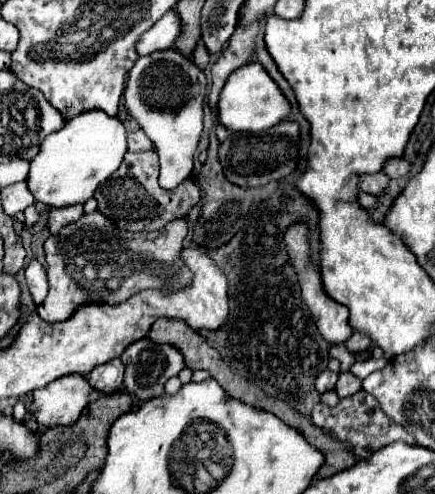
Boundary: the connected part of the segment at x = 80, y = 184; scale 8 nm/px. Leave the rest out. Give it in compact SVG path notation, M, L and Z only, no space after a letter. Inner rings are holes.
M86 111L64 123L64 127L40 147L40 153L30 161L28 189L36 201L46 207L68 207L86 203L96 187L106 181L122 163L126 153L126 127L118 117L108 117L102 111Z

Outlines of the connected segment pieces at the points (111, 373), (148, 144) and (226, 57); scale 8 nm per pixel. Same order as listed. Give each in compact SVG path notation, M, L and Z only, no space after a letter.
M114 359L104 365L98 365L90 373L90 385L94 391L102 395L116 393L118 389L122 389L122 377L124 377L124 365L120 359Z
M141 129L131 133L128 136L127 142L129 151L145 151L153 148L152 142Z
M252 21L248 27L238 25L236 33L230 37L228 49L218 57L212 65L212 91L210 91L210 107L216 115L216 101L220 95L222 85L226 83L228 75L238 67L254 61L254 37L258 33L258 23Z

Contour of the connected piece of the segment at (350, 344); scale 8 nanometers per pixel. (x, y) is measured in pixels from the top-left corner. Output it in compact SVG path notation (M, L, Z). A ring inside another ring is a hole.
M354 331L354 335L346 341L346 349L352 351L352 353L364 351L364 349L368 349L368 345L370 345L370 337L366 337L366 335L358 333L358 331Z

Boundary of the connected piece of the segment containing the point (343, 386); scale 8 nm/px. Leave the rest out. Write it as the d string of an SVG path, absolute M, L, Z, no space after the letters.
M342 373L338 383L336 383L336 393L338 393L340 399L350 397L350 395L360 391L360 385L362 385L362 381L358 377L354 377L352 373Z

